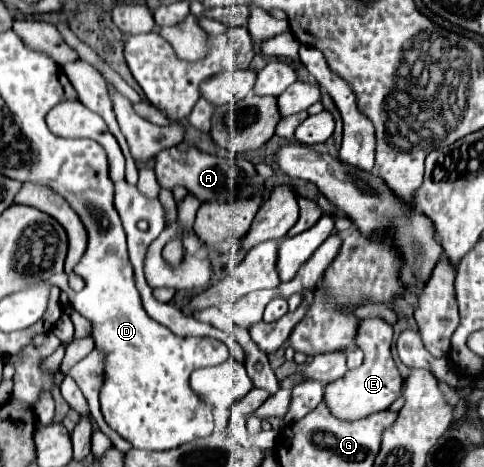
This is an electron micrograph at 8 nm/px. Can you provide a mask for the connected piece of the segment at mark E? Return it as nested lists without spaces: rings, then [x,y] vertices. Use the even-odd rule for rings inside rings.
[[[380,317],[360,319],[356,345],[364,351],[364,363],[358,369],[348,371],[344,377],[324,387],[324,403],[328,405],[334,417],[342,421],[362,419],[372,413],[388,409],[398,399],[400,389],[402,389],[402,377],[392,361],[390,343],[392,343],[392,325],[388,325]]]

